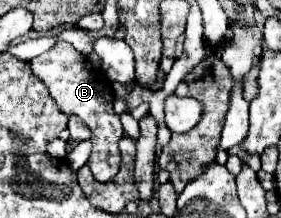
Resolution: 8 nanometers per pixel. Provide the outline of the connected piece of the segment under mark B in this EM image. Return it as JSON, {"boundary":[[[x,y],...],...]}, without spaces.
{"boundary":[[[58,42],[48,52],[30,60],[32,74],[48,86],[50,96],[60,106],[60,110],[64,114],[76,114],[84,124],[90,126],[90,130],[92,130],[92,154],[88,158],[88,164],[92,168],[94,178],[106,182],[106,180],[112,180],[120,170],[118,140],[124,136],[124,130],[122,130],[120,118],[112,110],[114,92],[112,92],[110,80],[102,78],[100,70],[86,72],[82,64],[84,64],[84,56],[78,54],[74,50],[74,46],[68,42]]]}

